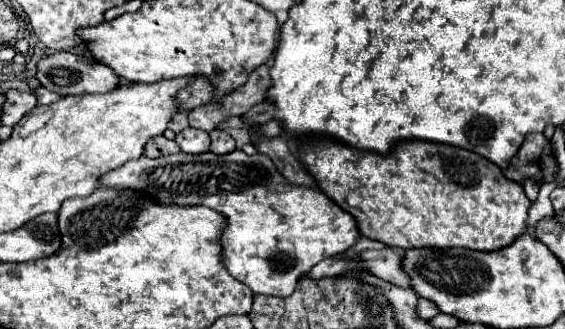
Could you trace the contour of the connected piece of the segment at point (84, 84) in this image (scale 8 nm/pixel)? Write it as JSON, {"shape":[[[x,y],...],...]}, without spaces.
{"shape":[[[54,52],[54,54],[46,56],[44,60],[40,60],[36,80],[44,88],[58,92],[62,96],[70,96],[70,94],[76,96],[76,94],[86,94],[86,92],[110,92],[120,82],[116,72],[112,74],[106,64],[100,64],[100,62],[92,60],[92,56],[76,54],[76,52]]]}

